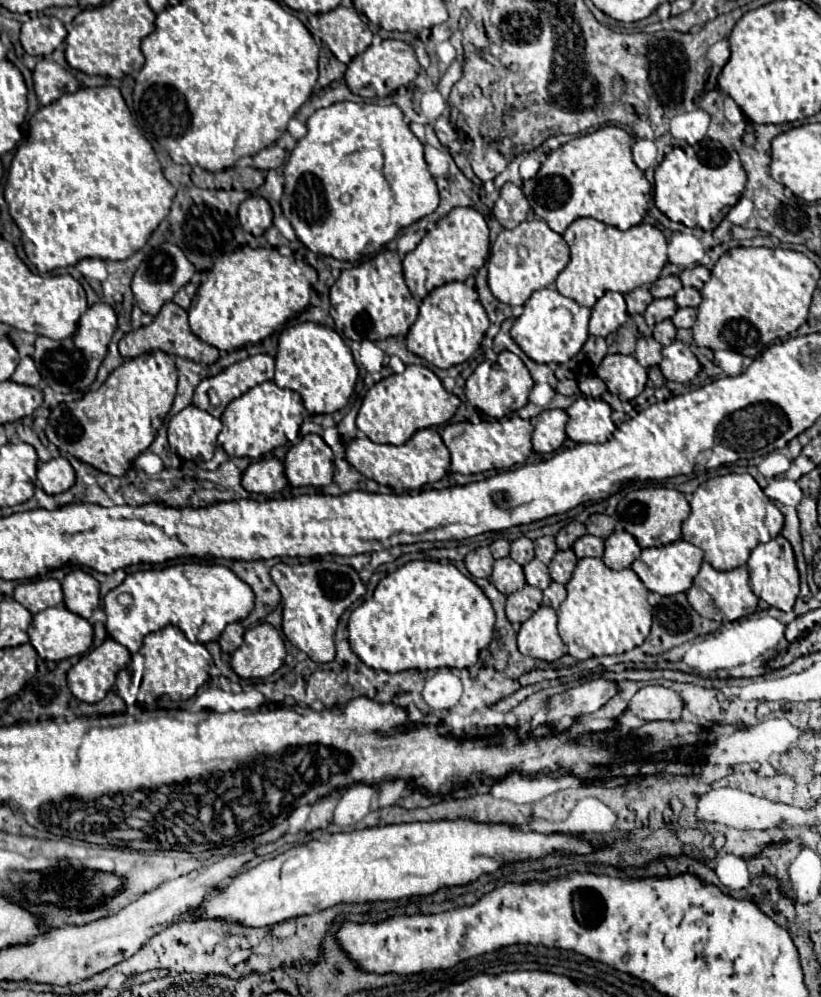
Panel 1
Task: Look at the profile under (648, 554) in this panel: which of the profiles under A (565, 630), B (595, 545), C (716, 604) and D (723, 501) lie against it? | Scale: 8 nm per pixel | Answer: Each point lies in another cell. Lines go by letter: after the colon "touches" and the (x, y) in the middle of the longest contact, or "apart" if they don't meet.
A: touches (640, 579)
B: apart
C: touches (694, 577)
D: touches (696, 547)

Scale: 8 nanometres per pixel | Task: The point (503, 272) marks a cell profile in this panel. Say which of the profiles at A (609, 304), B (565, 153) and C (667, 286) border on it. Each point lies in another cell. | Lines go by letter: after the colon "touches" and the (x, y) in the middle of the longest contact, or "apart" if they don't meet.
A: apart
B: touches (548, 226)
C: apart

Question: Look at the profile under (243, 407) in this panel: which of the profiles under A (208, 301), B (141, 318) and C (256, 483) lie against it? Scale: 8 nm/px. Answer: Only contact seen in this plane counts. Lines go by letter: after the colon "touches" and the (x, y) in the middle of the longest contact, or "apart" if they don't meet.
A: apart
B: apart
C: touches (261, 457)

